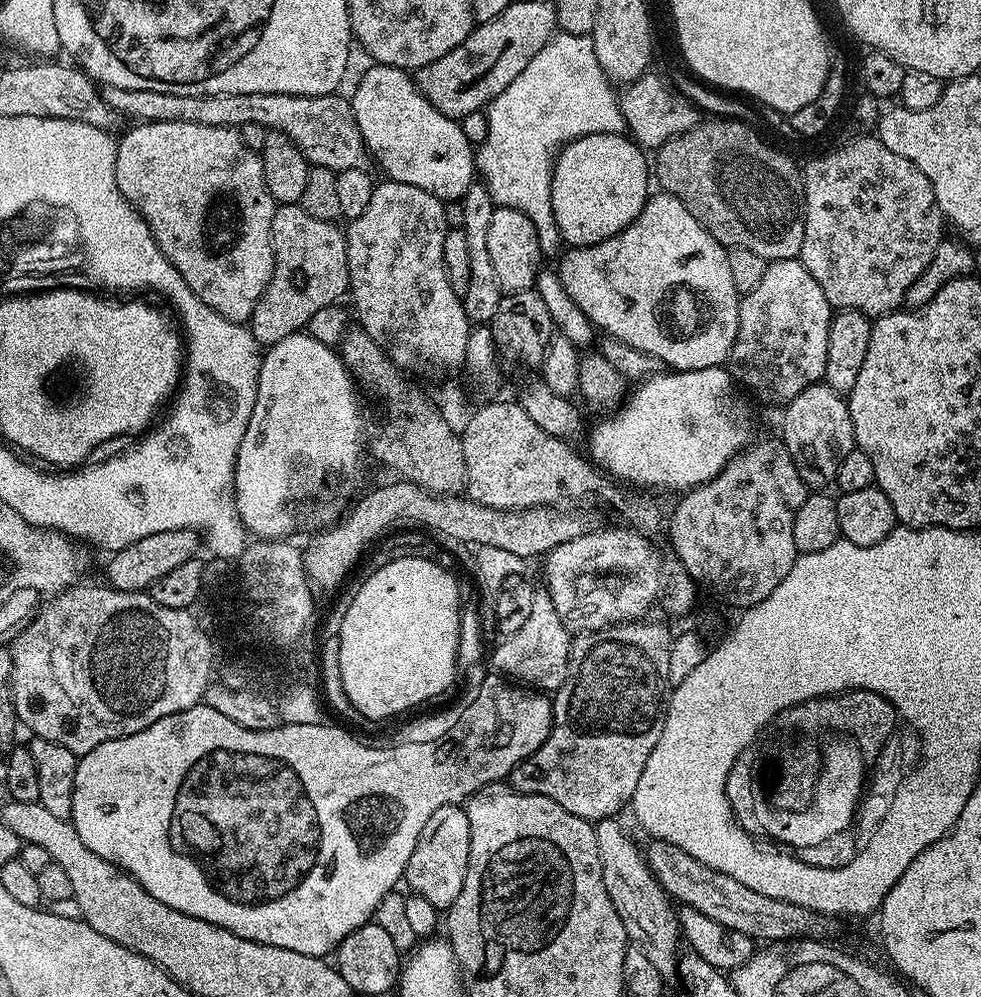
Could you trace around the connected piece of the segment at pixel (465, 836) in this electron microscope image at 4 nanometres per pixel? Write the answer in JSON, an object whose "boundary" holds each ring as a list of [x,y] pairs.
{"boundary":[[[458,804],[438,806],[434,814],[422,826],[422,834],[418,834],[418,842],[414,846],[414,854],[410,854],[410,862],[404,867],[405,885],[409,884],[415,895],[426,898],[430,906],[437,910],[447,910],[454,898],[462,890],[462,882],[466,882],[466,866],[470,862],[470,818],[467,807]]]}

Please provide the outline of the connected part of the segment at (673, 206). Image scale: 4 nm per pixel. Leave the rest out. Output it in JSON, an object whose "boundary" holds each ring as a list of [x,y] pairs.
{"boundary":[[[663,190],[653,191],[649,195],[648,201],[642,206],[642,214],[638,214],[638,218],[634,218],[634,222],[630,222],[630,226],[626,226],[626,230],[622,230],[618,235],[606,238],[597,244],[565,251],[560,262],[558,271],[566,294],[570,294],[570,298],[574,298],[574,306],[578,306],[578,310],[582,310],[582,314],[586,314],[592,327],[603,333],[605,337],[626,342],[626,346],[634,346],[634,350],[642,350],[646,354],[658,358],[669,369],[677,372],[718,368],[731,357],[734,338],[738,334],[738,322],[740,321],[738,310],[740,309],[741,293],[737,292],[734,278],[730,275],[728,253],[724,245],[719,244],[700,225],[698,218],[694,218],[694,214],[690,214],[690,210],[686,210],[686,206],[682,206],[682,202],[677,196],[671,196],[669,192]]]}

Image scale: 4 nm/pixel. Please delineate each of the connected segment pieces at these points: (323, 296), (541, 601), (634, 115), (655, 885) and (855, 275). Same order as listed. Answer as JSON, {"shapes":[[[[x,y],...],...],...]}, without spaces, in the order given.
{"shapes":[[[[299,204],[277,207],[272,223],[274,274],[262,298],[258,298],[250,321],[257,344],[271,346],[290,338],[290,334],[305,331],[317,310],[337,303],[340,295],[349,291],[344,233],[339,223],[310,218]]],[[[538,590],[534,594],[534,607],[522,630],[499,642],[501,644],[492,652],[492,664],[496,667],[493,669],[499,675],[545,694],[555,693],[562,682],[566,682],[570,633],[558,618],[558,610],[554,610],[554,602],[546,590]]],[[[645,74],[633,80],[623,89],[622,95],[619,97],[627,131],[630,133],[631,139],[645,150],[661,148],[670,138],[690,130],[702,120],[700,108],[676,91],[674,87],[669,86],[665,77],[663,80],[660,76],[652,75]]],[[[613,818],[597,820],[594,824],[598,838],[598,862],[602,862],[602,882],[606,882],[606,894],[610,894],[610,902],[614,902],[618,918],[622,918],[622,926],[626,926],[629,941],[640,948],[646,958],[650,958],[658,974],[666,978],[675,977],[678,972],[678,953],[682,948],[680,917],[672,897],[648,868],[645,853],[628,837],[627,830],[620,822]]],[[[872,134],[841,143],[820,155],[824,156],[802,168],[804,237],[798,259],[810,270],[814,282],[822,286],[822,294],[826,294],[833,309],[861,312],[869,318],[897,311],[906,290],[930,266],[934,250],[946,236],[946,221],[934,198],[934,186],[914,162],[894,154]]]]}

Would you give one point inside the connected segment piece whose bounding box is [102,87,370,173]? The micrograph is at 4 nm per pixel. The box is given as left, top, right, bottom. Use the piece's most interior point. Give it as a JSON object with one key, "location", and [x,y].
{"location":[323,127]}

